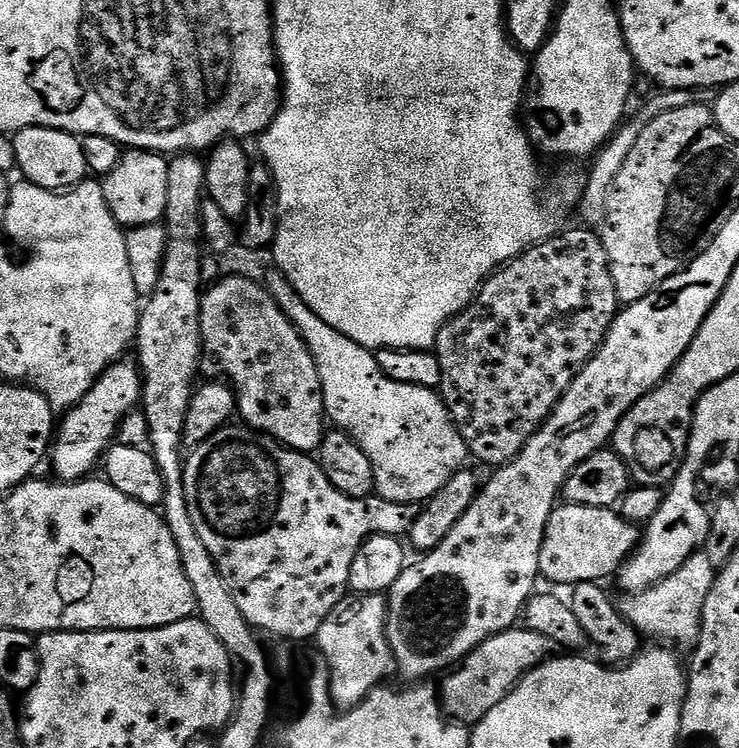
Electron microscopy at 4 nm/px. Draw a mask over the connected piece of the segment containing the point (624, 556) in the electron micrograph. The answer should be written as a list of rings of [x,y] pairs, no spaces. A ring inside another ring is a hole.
[[[561,503],[550,514],[550,522],[546,526],[546,534],[540,551],[540,575],[552,584],[568,584],[575,586],[582,582],[607,581],[607,576],[615,577],[623,564],[637,549],[642,532],[635,524],[631,524],[619,511],[610,508],[595,508],[594,506],[574,506]]]

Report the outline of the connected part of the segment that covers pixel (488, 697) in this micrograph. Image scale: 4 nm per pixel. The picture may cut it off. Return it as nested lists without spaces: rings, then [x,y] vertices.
[[[513,626],[486,638],[486,642],[478,645],[443,677],[444,685],[439,685],[438,695],[445,716],[460,724],[475,726],[479,720],[486,718],[486,714],[490,714],[490,710],[494,710],[494,706],[498,706],[498,702],[502,702],[502,698],[506,698],[506,694],[510,694],[510,690],[514,690],[516,683],[530,669],[543,664],[553,652],[551,641],[523,626]]]

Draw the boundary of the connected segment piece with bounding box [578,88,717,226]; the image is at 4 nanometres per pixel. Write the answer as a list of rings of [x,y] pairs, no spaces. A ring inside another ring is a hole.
[[[665,88],[657,91],[657,96],[652,96],[636,113],[633,111],[616,129],[616,135],[596,153],[591,161],[592,173],[584,180],[584,190],[580,194],[578,213],[585,225],[599,226],[606,218],[606,210],[610,202],[610,190],[614,186],[614,178],[618,178],[618,170],[622,170],[626,158],[630,158],[630,150],[634,150],[634,145],[638,138],[642,138],[642,130],[654,122],[654,118],[662,118],[662,114],[670,114],[670,110],[682,110],[682,106],[694,106],[695,104],[707,104],[709,106],[716,103],[717,89],[715,88],[687,88],[678,90],[677,88]]]

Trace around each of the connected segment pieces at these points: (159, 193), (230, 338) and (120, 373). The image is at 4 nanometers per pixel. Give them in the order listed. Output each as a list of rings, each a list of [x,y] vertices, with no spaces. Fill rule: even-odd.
[[[128,150],[121,155],[118,166],[103,177],[106,206],[120,227],[129,230],[160,224],[166,214],[166,186],[170,183],[168,160],[161,153]]]
[[[228,274],[203,293],[203,359],[207,371],[220,371],[234,386],[238,416],[247,427],[265,432],[295,452],[312,454],[326,435],[322,378],[300,331],[286,318],[267,287],[256,280]]]
[[[128,358],[121,359],[106,369],[96,380],[92,389],[80,400],[63,413],[64,421],[59,421],[58,431],[54,436],[54,443],[50,449],[50,464],[57,472],[59,479],[64,482],[75,482],[93,475],[97,471],[98,465],[103,461],[107,451],[112,447],[120,431],[120,423],[125,420],[130,413],[137,411],[144,395],[144,377],[137,365],[128,361]]]

